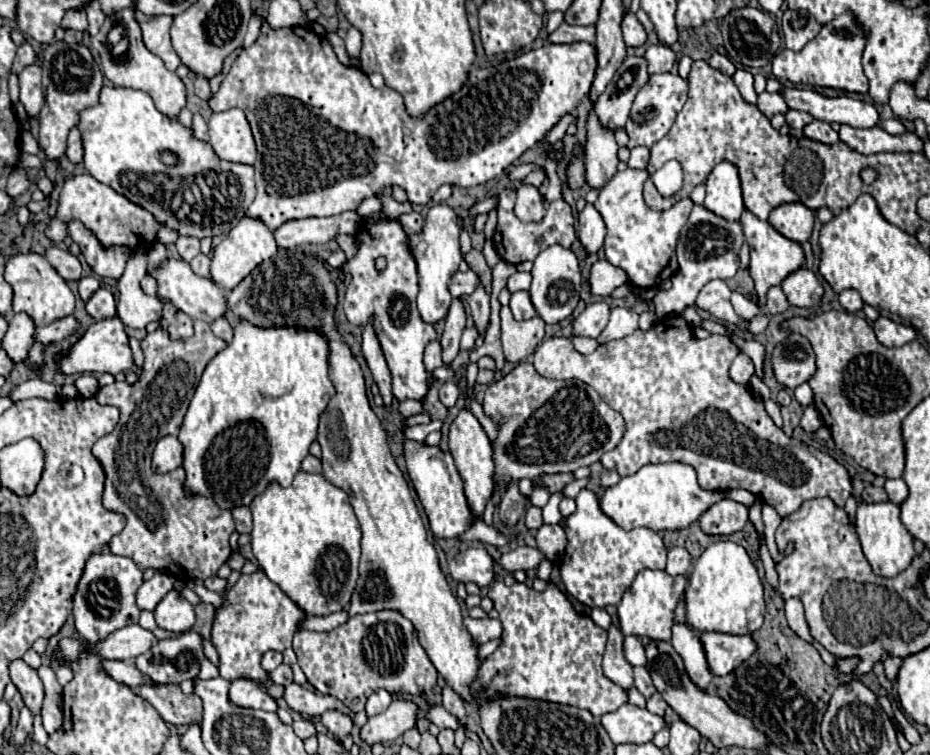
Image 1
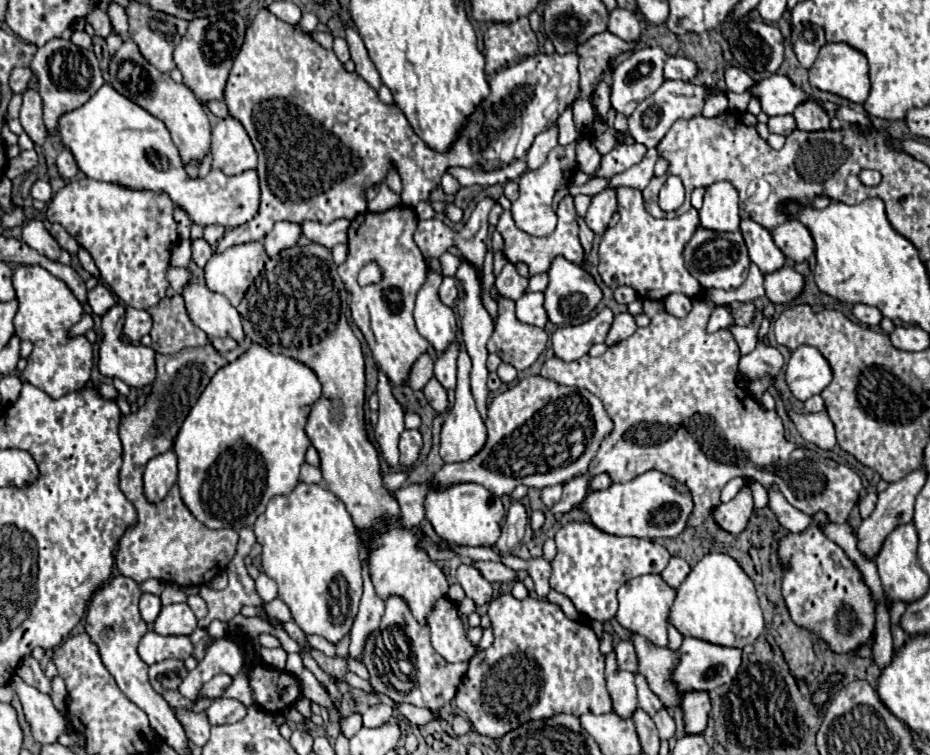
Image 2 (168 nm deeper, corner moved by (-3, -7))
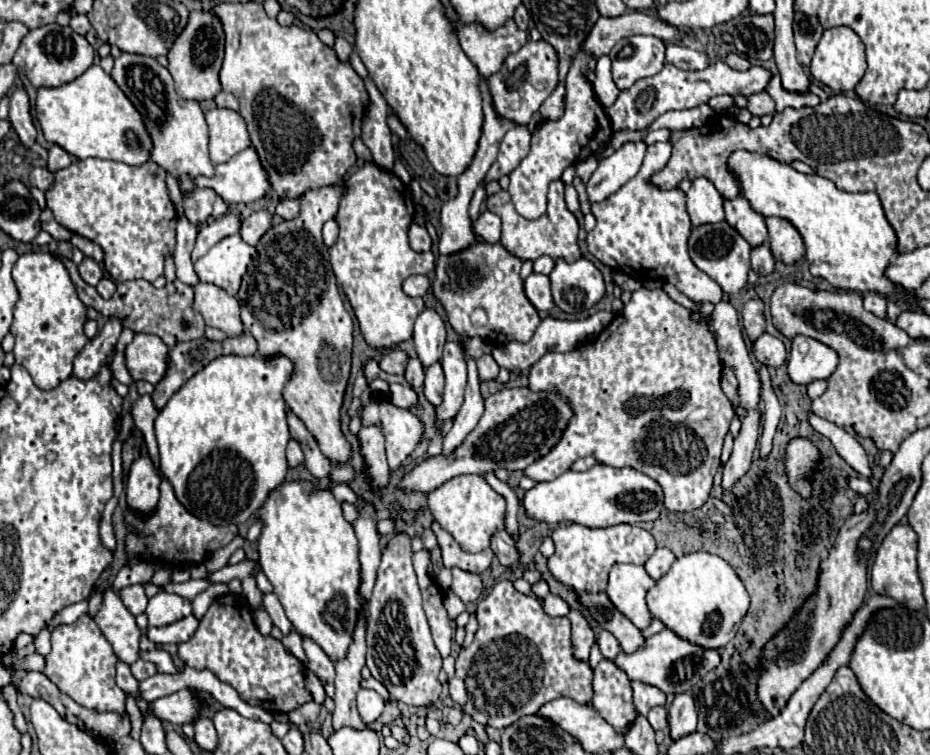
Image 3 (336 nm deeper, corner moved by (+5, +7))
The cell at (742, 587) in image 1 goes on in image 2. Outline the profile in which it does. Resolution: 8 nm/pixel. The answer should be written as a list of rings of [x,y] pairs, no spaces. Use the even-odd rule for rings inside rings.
[[[724,552],[706,554],[680,584],[670,610],[670,624],[674,624],[682,636],[736,648],[752,644],[764,632],[764,616],[754,582],[742,570],[742,566]]]

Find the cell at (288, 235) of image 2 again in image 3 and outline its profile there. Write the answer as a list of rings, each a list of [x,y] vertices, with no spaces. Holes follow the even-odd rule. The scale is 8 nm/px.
[[[254,212],[248,218],[242,218],[240,224],[240,236],[246,244],[256,246],[260,236],[272,226],[272,214],[270,212]]]

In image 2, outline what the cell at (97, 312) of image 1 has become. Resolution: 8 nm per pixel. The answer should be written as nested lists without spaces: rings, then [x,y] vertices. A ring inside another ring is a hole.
[[[98,284],[94,290],[88,292],[88,304],[96,316],[104,316],[104,312],[108,312],[108,308],[116,304],[116,298],[104,284]]]

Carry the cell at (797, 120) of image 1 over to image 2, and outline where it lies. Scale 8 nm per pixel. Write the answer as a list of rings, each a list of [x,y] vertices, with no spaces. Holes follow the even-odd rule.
[[[772,116],[768,120],[768,128],[770,132],[774,134],[782,134],[782,136],[788,136],[788,132],[794,132],[796,130],[796,120],[792,120],[792,116]]]

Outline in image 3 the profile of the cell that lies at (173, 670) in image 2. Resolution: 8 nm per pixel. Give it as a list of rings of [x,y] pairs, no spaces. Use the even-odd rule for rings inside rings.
[[[136,660],[132,666],[130,666],[132,674],[136,680],[144,680],[144,678],[150,678],[156,674],[156,666],[152,662],[144,662],[144,660]]]

